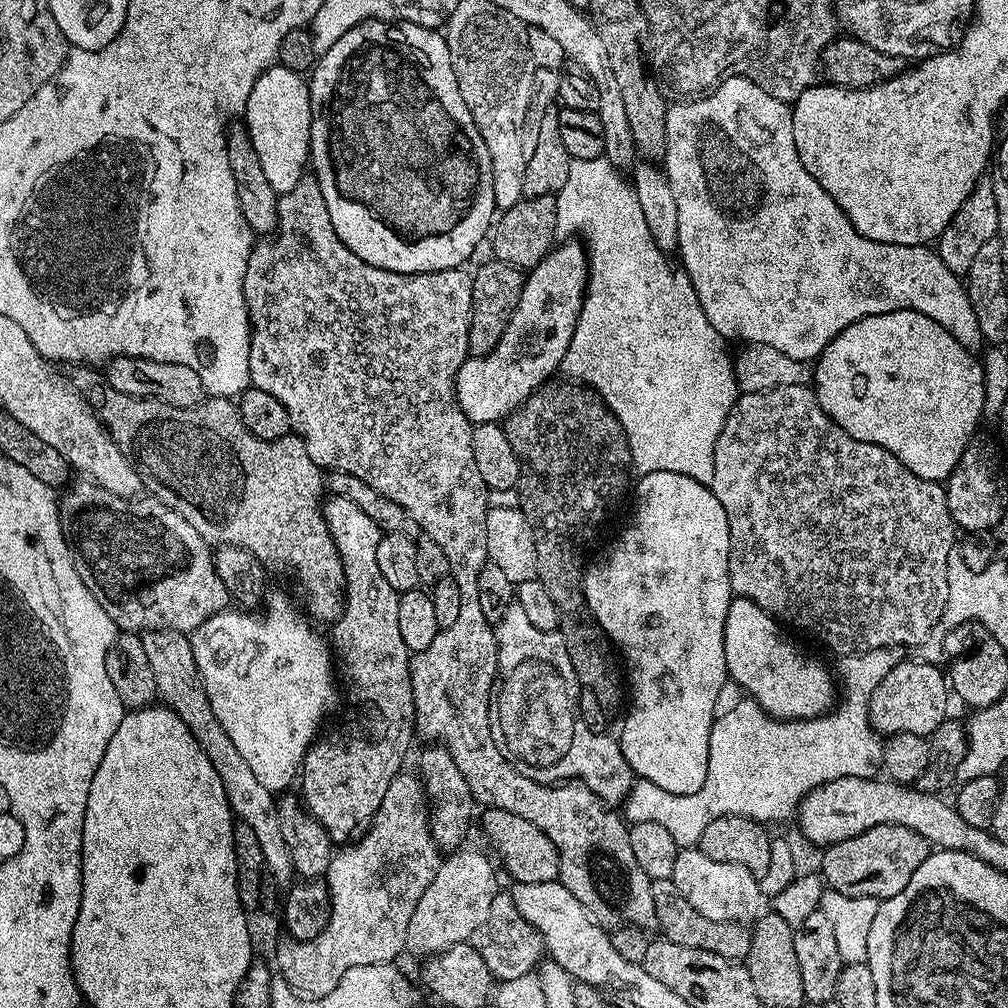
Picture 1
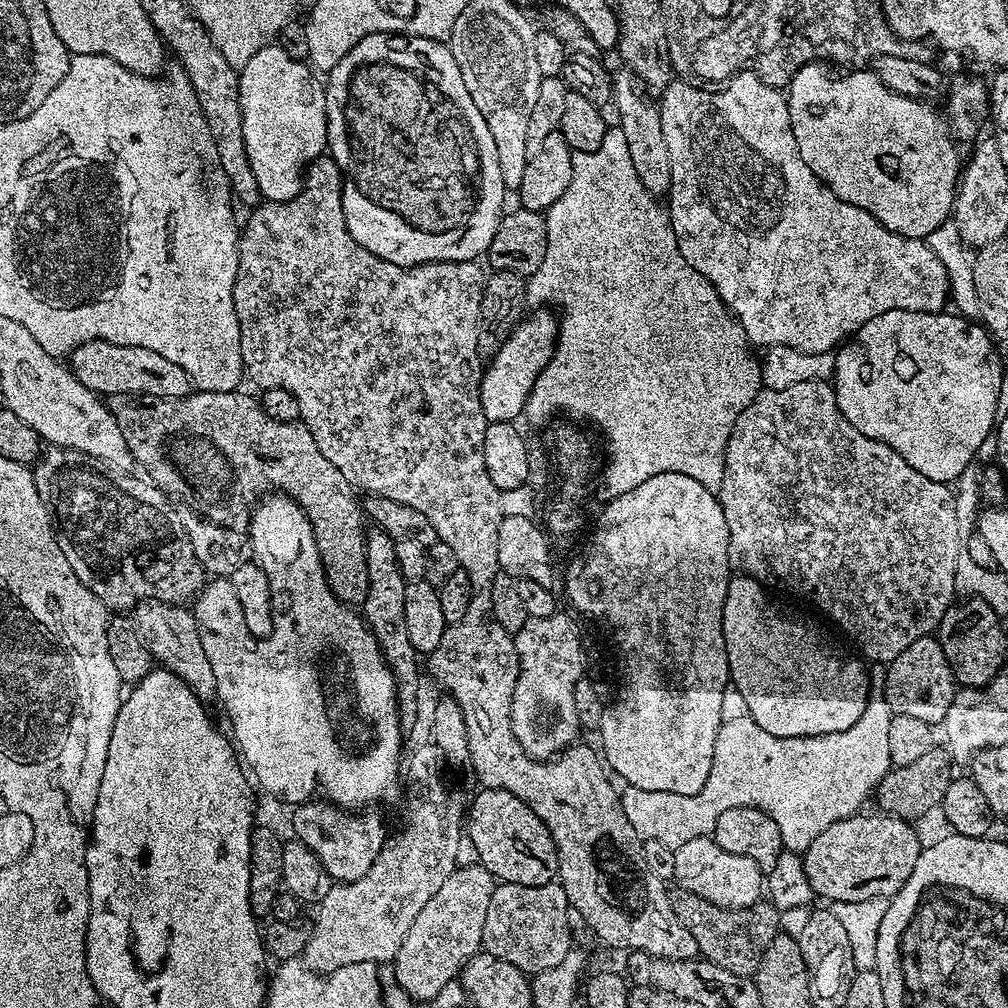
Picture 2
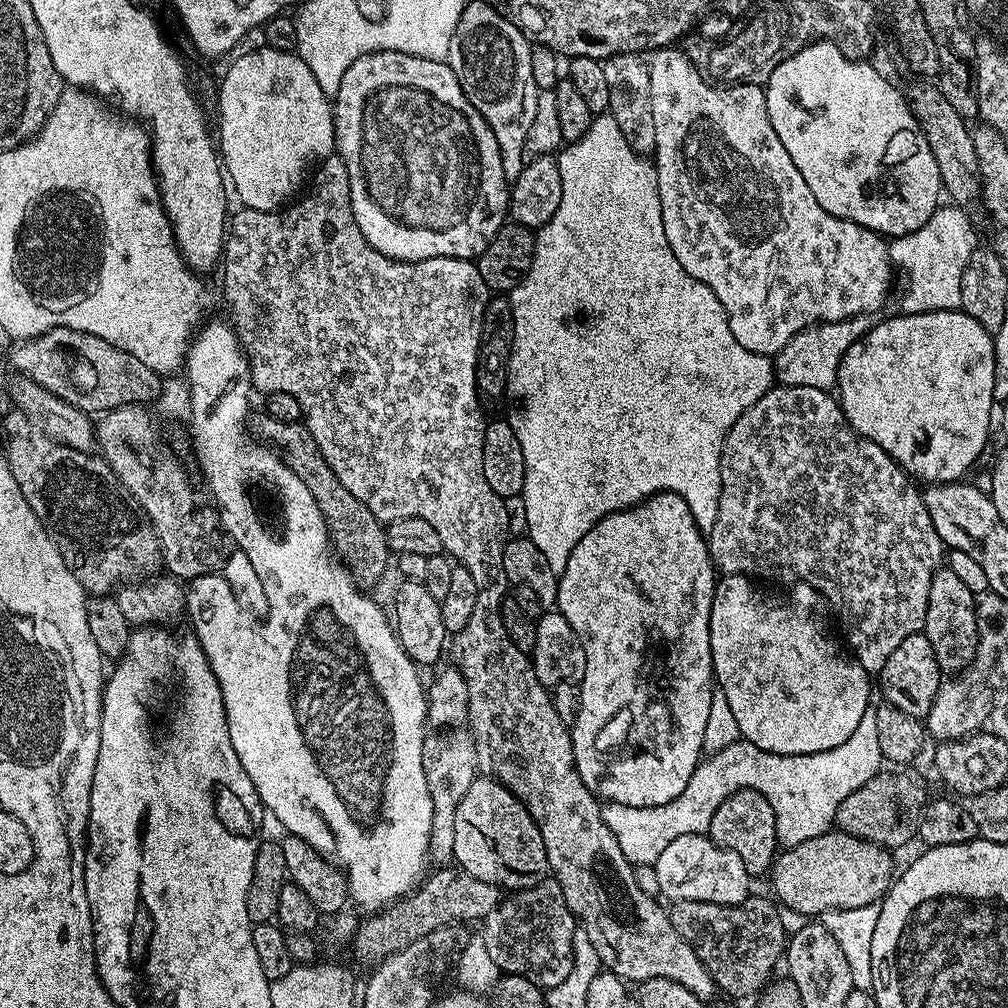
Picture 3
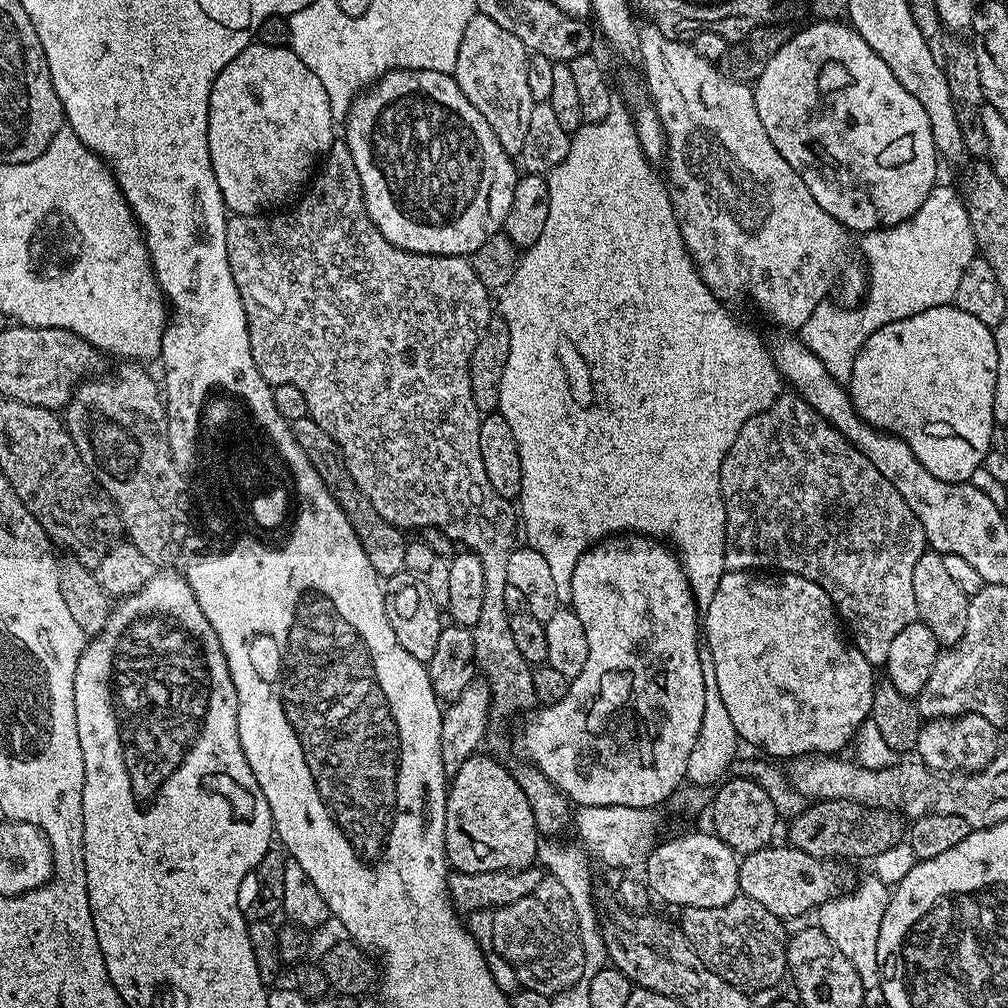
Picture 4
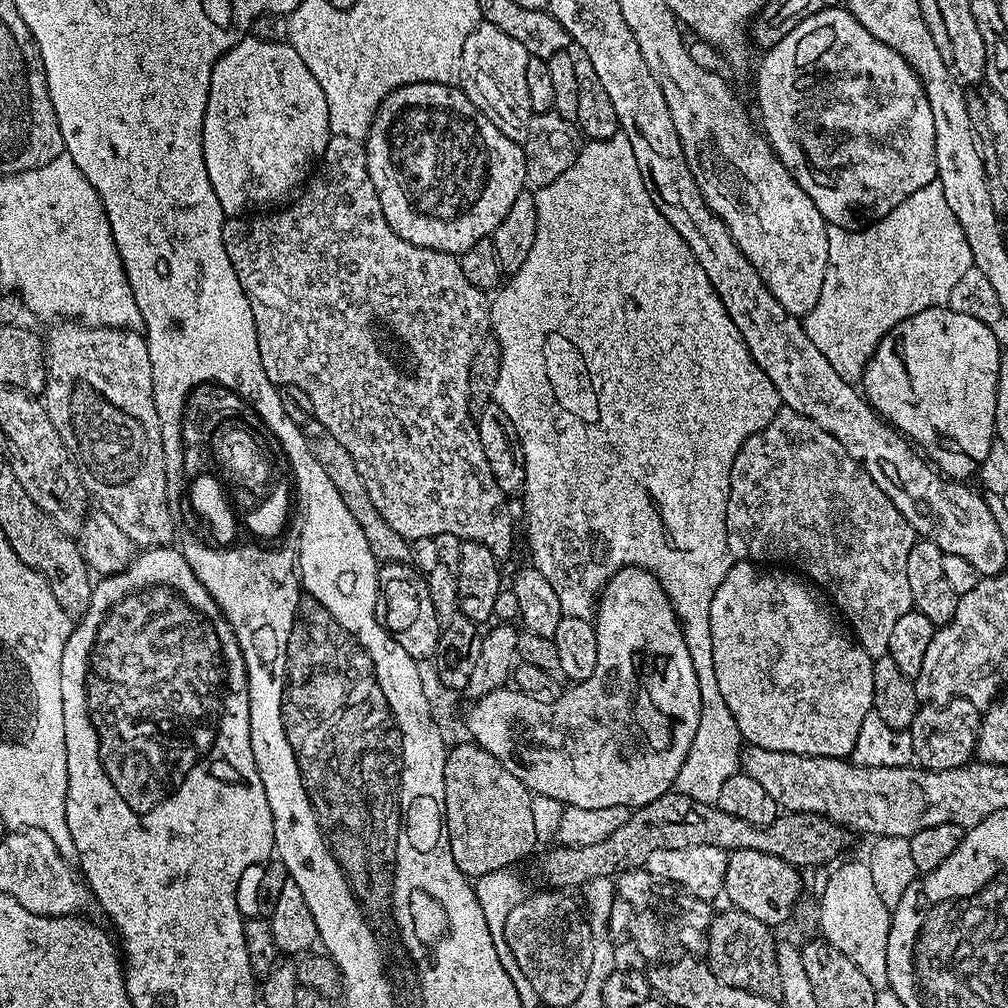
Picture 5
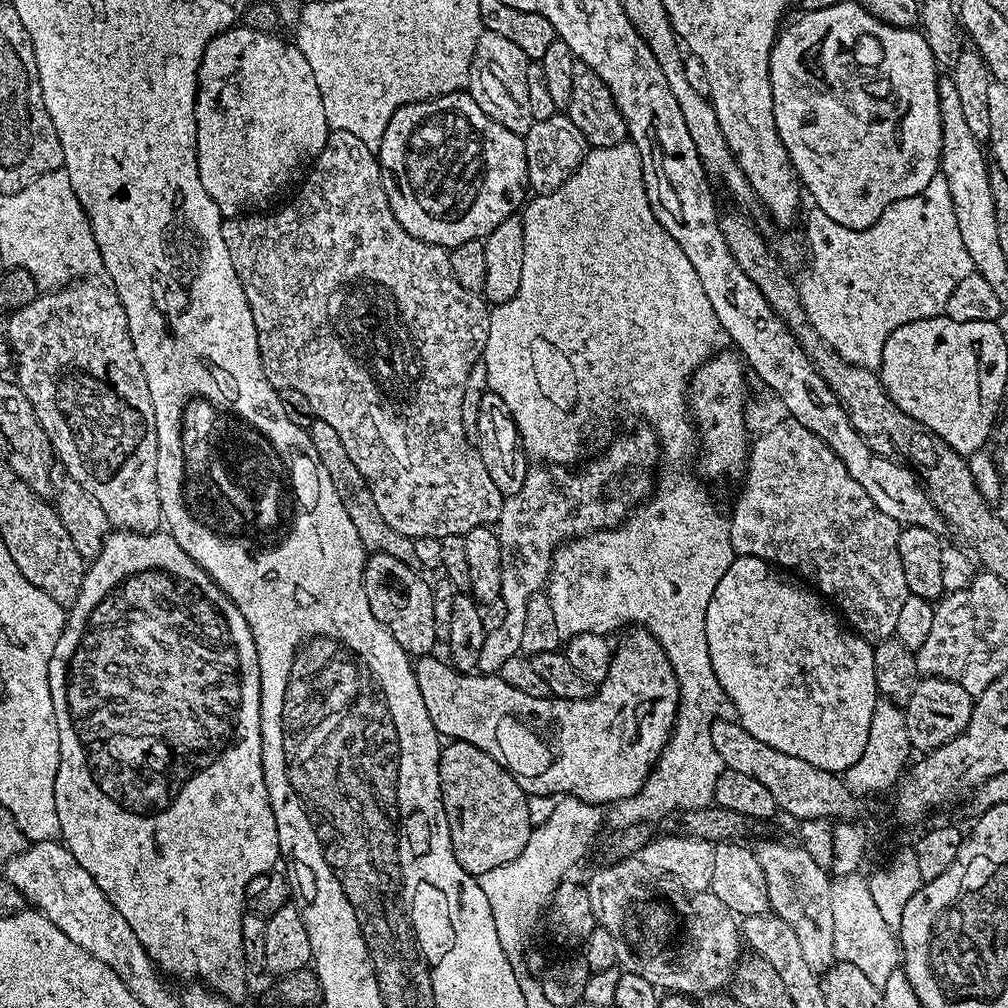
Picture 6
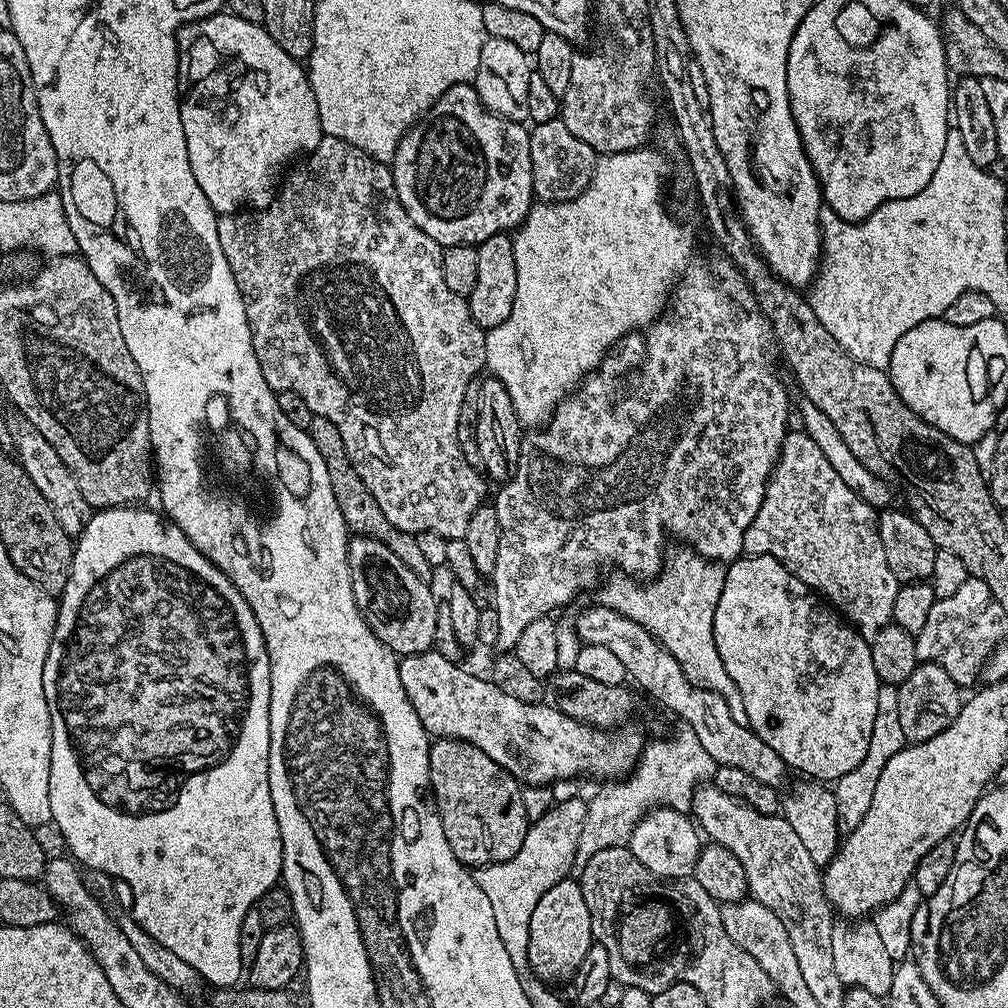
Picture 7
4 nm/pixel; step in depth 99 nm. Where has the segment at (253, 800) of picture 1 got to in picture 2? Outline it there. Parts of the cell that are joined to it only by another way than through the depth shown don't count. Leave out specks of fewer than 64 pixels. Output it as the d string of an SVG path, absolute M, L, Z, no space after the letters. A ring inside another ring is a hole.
M176 602L137 603L130 612L132 629L134 634L138 634L138 642L146 646L148 655L159 667L180 678L201 702L211 701L216 694L214 672L202 650L195 615L180 607L184 606Z

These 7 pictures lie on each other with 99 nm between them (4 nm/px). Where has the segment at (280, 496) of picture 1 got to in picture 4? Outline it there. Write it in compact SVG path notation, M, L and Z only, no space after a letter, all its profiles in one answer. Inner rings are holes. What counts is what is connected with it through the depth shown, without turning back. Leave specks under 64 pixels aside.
M309 415L303 416L294 421L294 431L302 450L306 450L306 458L310 458L314 470L318 470L322 482L328 487L330 494L338 501L346 518L354 526L358 534L358 542L362 542L362 550L366 550L366 558L370 560L370 566L374 566L374 570L382 578L396 575L399 577L405 571L404 563L408 545L406 536L400 533L403 531L397 525L386 522L386 518L382 518L382 514L374 510L370 498L366 498L366 494L358 490L358 482L350 478L350 470L346 470L346 462L342 458L340 448L334 442L334 438L330 438L330 434L326 434L326 430L318 426L318 422L314 422Z

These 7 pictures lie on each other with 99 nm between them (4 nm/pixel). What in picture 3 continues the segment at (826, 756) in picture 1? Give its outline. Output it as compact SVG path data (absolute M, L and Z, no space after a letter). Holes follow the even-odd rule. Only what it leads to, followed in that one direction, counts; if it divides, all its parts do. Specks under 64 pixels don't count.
M869 706L866 714L862 714L862 722L858 722L858 730L854 730L842 746L834 746L834 750L822 750L818 754L794 754L789 757L786 754L770 754L749 740L735 740L724 750L701 759L690 782L686 782L686 790L682 790L678 798L662 806L645 808L608 802L601 807L600 816L604 824L610 826L610 834L618 838L622 854L626 854L633 866L655 865L658 854L662 854L674 838L707 833L714 810L718 810L730 794L749 788L758 790L762 798L774 802L772 809L776 815L779 847L787 850L802 846L802 842L810 842L810 838L818 838L829 831L835 823L838 806L842 806L842 802L846 802L858 786L866 786L866 782L881 771L882 757L875 712L876 708Z

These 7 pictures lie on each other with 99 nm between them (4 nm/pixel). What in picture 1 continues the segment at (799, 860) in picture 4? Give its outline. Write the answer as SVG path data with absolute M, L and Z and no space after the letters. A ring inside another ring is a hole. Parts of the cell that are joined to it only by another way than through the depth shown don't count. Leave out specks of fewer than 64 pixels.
M879 824L854 838L846 838L837 844L829 844L823 849L819 871L823 882L831 891L854 898L874 898L889 900L902 890L906 882L922 866L928 856L930 845L922 834L914 834L906 826Z

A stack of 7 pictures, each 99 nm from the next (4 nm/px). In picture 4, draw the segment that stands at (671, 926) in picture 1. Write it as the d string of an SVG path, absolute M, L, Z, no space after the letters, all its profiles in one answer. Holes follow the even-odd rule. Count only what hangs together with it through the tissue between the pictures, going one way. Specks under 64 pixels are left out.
M741 894L726 902L726 906L685 908L681 916L684 917L678 921L678 927L698 958L702 958L704 965L730 986L753 994L774 987L783 976L785 979L788 940L784 921L770 914L762 902L754 902L754 898Z

